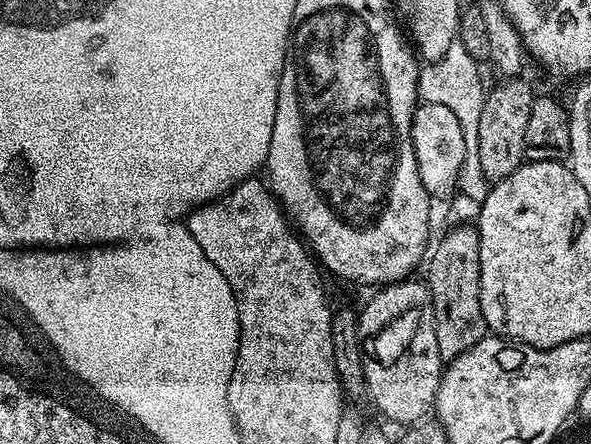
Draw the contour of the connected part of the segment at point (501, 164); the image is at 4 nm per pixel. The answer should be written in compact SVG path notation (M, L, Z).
M523 78L500 79L500 84L493 90L491 88L484 98L481 120L478 123L478 149L481 170L489 182L503 180L524 163L523 139L533 99L533 91L525 81Z

